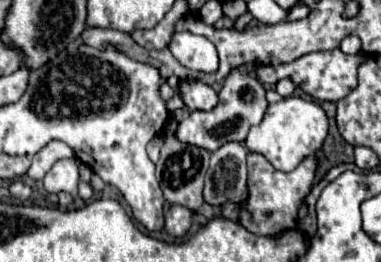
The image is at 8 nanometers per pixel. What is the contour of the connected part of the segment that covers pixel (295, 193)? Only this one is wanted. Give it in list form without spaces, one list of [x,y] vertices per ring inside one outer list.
[[[251,152],[247,156],[249,198],[243,204],[223,204],[221,206],[223,216],[239,222],[249,232],[259,236],[271,236],[271,234],[281,234],[285,230],[293,230],[297,226],[297,210],[313,186],[315,166],[317,158],[311,156],[305,158],[293,172],[279,172],[265,160],[265,156]]]

